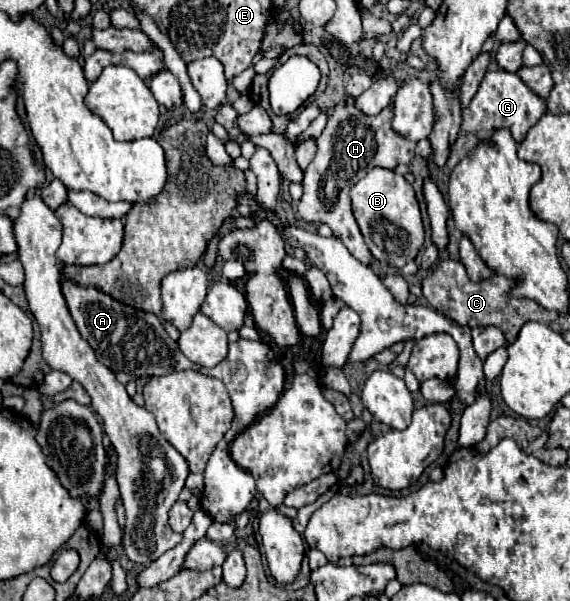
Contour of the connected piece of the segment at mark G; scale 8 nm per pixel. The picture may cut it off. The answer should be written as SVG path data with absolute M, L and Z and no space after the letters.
M488 71L480 83L478 93L472 97L470 105L462 109L462 131L478 133L478 131L496 131L508 129L516 143L522 143L528 129L546 113L546 101L534 95L528 85L516 75L508 71Z

